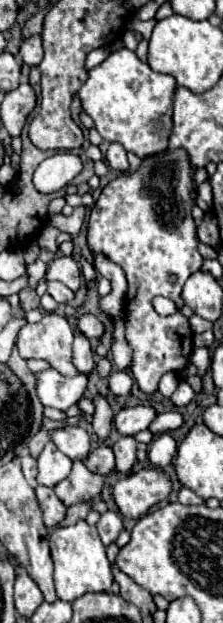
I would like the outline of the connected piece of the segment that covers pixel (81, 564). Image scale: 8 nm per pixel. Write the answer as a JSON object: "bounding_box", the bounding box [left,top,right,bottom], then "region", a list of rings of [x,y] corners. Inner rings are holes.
{"bounding_box":[50,521,114,603],"region":[[[86,521],[58,527],[50,535],[50,551],[54,559],[54,585],[58,599],[72,603],[88,591],[110,591],[114,575],[110,571],[110,561],[106,559],[106,547],[98,537],[96,527],[90,527]]]}

